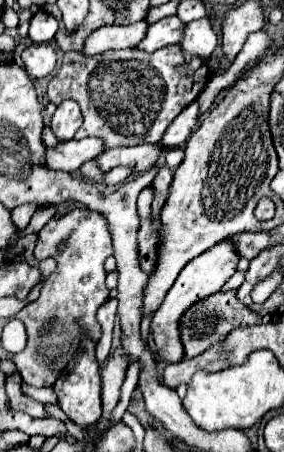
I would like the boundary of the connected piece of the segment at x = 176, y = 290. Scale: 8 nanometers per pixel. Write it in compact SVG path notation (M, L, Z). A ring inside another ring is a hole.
M225 240L215 244L211 250L203 252L201 256L193 258L179 274L179 278L175 280L175 284L171 286L171 290L167 292L163 304L159 306L159 310L155 312L153 320L151 320L151 332L147 338L149 350L153 354L159 356L159 360L163 362L179 362L183 360L185 352L183 352L183 344L181 344L181 336L179 336L179 322L183 318L183 314L199 300L209 298L211 294L219 292L221 286L235 274L239 256L233 252L233 246L227 244Z

